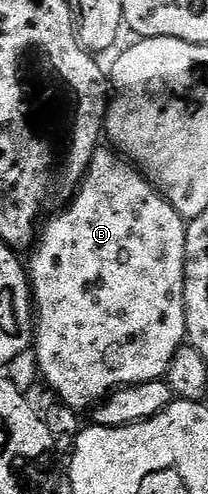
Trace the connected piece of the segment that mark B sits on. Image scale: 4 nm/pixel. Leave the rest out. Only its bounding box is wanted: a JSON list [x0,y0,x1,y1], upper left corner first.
[27,149,186,411]

